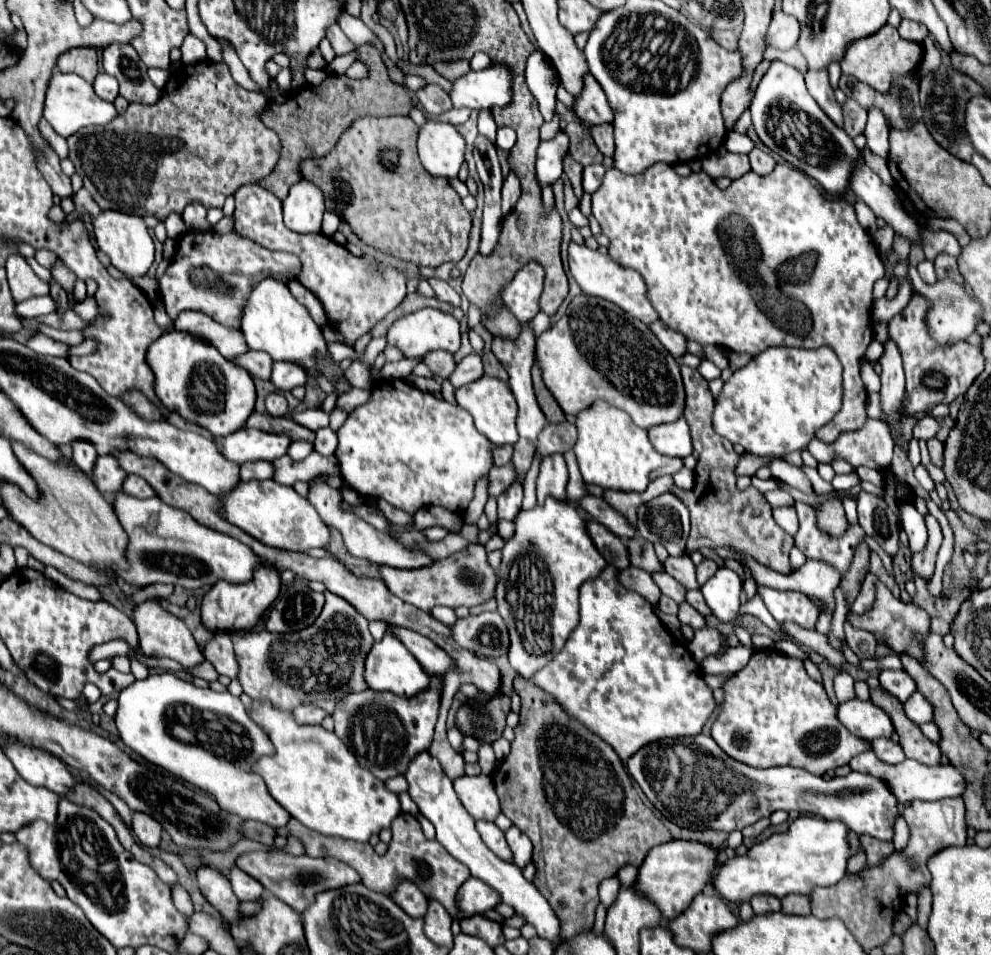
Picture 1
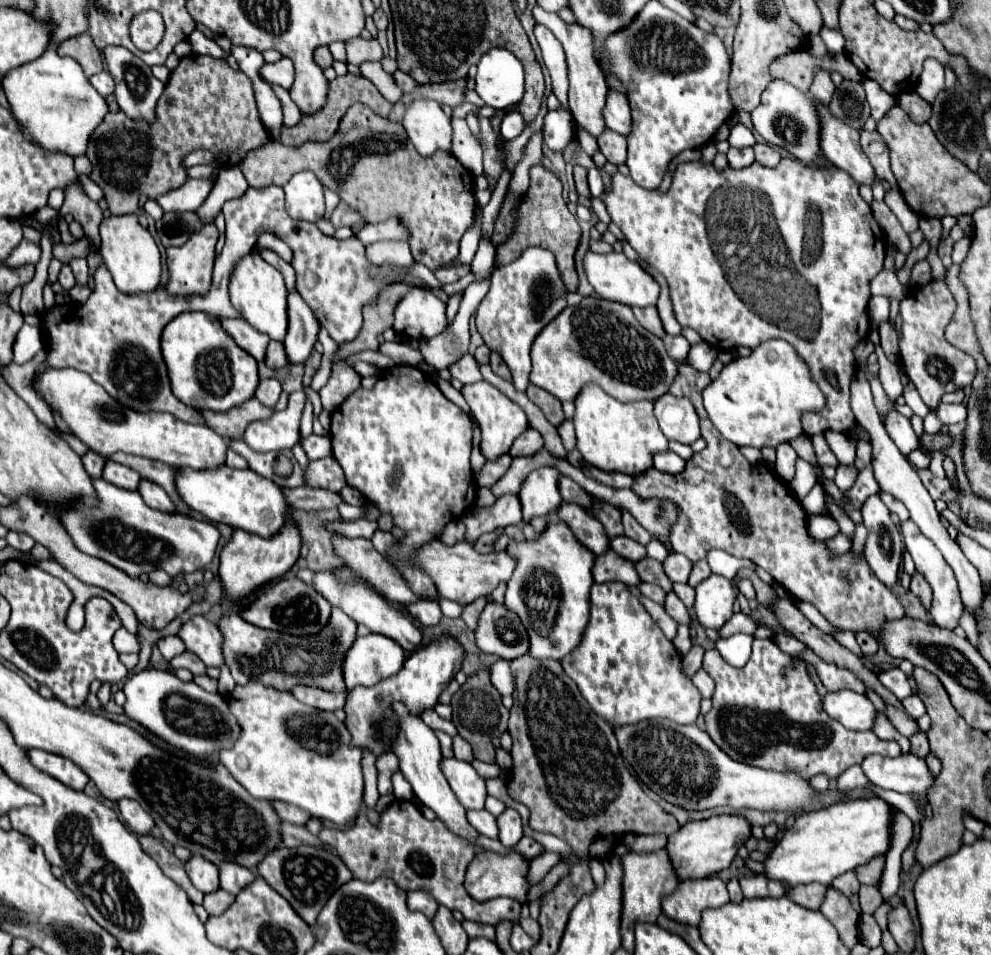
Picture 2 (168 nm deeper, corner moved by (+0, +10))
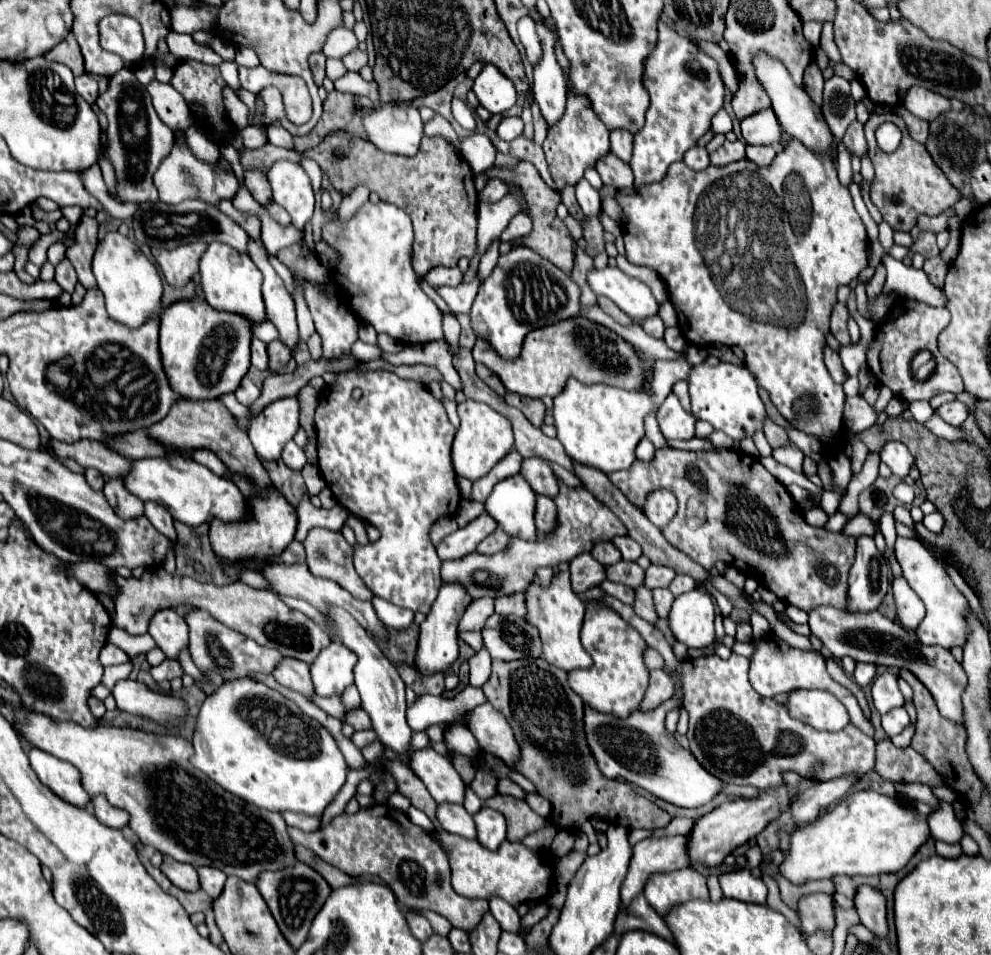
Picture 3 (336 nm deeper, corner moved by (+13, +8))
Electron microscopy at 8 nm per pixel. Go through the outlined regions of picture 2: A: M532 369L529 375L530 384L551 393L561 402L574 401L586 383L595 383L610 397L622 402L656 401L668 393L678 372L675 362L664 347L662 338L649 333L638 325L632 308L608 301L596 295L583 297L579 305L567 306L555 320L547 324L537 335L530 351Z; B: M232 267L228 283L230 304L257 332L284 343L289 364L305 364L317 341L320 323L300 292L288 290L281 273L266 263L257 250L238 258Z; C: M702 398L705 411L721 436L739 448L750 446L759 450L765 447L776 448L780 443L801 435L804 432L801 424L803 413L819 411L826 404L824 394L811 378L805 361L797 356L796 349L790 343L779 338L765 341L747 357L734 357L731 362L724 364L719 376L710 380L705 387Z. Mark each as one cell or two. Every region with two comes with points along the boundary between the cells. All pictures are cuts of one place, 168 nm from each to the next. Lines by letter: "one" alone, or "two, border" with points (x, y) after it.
A: one
B: two, border (288, 290), (285, 305), (287, 325), (283, 341)
C: one

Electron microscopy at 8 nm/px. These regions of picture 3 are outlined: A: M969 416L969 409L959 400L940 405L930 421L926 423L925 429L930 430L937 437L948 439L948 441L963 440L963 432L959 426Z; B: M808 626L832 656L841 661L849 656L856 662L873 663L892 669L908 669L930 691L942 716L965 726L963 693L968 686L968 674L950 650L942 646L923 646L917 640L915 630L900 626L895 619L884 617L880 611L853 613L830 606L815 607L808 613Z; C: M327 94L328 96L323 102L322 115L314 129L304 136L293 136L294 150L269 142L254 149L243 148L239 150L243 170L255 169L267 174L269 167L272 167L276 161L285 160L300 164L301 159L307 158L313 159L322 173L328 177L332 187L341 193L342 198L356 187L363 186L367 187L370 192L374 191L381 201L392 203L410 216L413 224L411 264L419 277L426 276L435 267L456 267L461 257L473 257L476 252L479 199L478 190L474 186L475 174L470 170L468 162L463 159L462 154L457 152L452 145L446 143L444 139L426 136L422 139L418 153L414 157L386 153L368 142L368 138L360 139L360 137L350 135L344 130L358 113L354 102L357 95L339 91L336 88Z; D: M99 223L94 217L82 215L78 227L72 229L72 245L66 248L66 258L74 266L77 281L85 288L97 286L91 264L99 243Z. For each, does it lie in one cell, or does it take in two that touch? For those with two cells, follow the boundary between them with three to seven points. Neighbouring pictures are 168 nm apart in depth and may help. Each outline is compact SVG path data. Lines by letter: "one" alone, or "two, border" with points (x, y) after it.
A: two, border (935, 413), (950, 425), (958, 427)
B: one
C: two, border (343, 130), (340, 128), (331, 131), (317, 144), (304, 151), (294, 150)
D: one

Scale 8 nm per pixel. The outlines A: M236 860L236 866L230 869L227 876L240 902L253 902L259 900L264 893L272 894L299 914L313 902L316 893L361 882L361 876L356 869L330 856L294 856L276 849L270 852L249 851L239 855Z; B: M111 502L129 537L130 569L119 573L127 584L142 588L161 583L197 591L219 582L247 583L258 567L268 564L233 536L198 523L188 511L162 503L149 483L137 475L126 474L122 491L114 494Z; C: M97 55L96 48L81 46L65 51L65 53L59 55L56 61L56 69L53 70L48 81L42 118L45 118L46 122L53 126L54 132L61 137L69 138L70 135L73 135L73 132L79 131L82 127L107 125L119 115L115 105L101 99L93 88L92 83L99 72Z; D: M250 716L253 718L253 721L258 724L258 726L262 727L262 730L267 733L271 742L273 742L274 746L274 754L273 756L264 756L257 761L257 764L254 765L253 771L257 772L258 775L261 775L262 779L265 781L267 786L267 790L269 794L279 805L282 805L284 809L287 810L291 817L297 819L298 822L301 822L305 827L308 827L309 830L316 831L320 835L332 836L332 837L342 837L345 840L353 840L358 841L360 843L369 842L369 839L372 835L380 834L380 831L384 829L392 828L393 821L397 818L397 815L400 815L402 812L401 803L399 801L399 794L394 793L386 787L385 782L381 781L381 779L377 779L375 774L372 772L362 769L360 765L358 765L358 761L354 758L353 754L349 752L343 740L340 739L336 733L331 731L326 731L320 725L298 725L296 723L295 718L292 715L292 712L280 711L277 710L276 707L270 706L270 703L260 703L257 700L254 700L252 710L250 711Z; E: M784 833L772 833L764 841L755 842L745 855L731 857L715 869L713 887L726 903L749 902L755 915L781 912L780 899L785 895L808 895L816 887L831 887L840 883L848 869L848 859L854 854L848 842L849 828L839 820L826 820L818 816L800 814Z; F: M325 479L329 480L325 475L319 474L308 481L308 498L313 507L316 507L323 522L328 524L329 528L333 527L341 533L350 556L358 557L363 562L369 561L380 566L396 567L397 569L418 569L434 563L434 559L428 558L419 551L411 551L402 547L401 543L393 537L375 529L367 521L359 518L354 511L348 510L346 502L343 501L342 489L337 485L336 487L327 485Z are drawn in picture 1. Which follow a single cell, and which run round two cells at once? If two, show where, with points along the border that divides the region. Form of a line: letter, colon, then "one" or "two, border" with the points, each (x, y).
A: two, border (235, 866), (250, 874), (266, 892)
B: two, border (121, 492), (137, 498), (156, 496)
C: two, border (56, 69), (62, 72), (74, 72), (91, 83)
D: one
E: two, border (779, 900), (772, 894), (757, 894), (748, 901)
F: one

